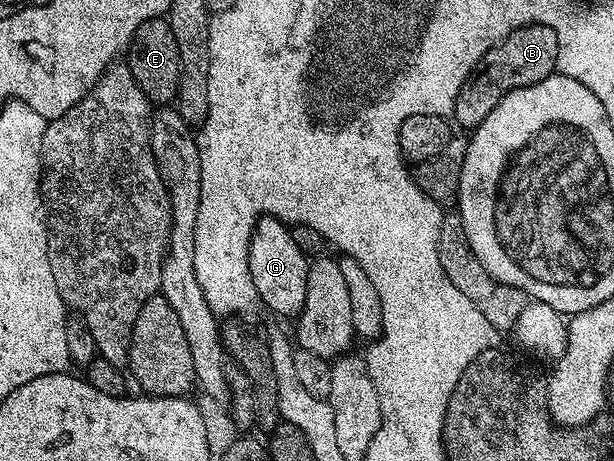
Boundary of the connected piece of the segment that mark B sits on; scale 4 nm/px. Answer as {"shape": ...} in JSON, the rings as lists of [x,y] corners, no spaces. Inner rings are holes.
{"shape":[[[529,23],[510,35],[506,35],[500,43],[494,43],[489,50],[476,60],[473,72],[465,77],[457,88],[452,118],[457,119],[461,127],[476,129],[480,123],[499,105],[499,101],[507,93],[520,87],[535,85],[558,70],[557,56],[561,50],[555,37],[555,29],[542,23]]]}

